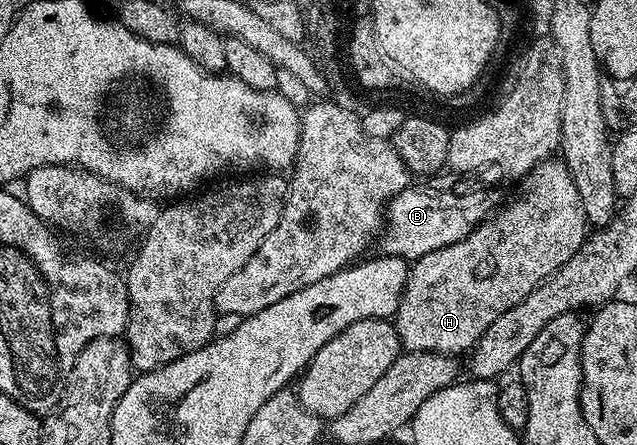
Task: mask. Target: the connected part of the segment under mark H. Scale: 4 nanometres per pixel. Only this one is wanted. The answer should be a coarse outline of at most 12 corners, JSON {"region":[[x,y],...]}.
{"region":[[561,158],[409,264],[406,351],[465,356],[588,238]]}

